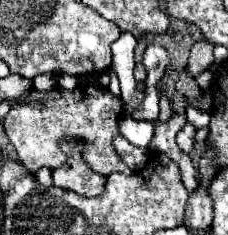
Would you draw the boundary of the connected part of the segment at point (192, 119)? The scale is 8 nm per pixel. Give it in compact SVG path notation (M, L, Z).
M186 105L186 118L188 122L192 123L196 129L208 127L211 116L205 112L201 112L191 105Z

